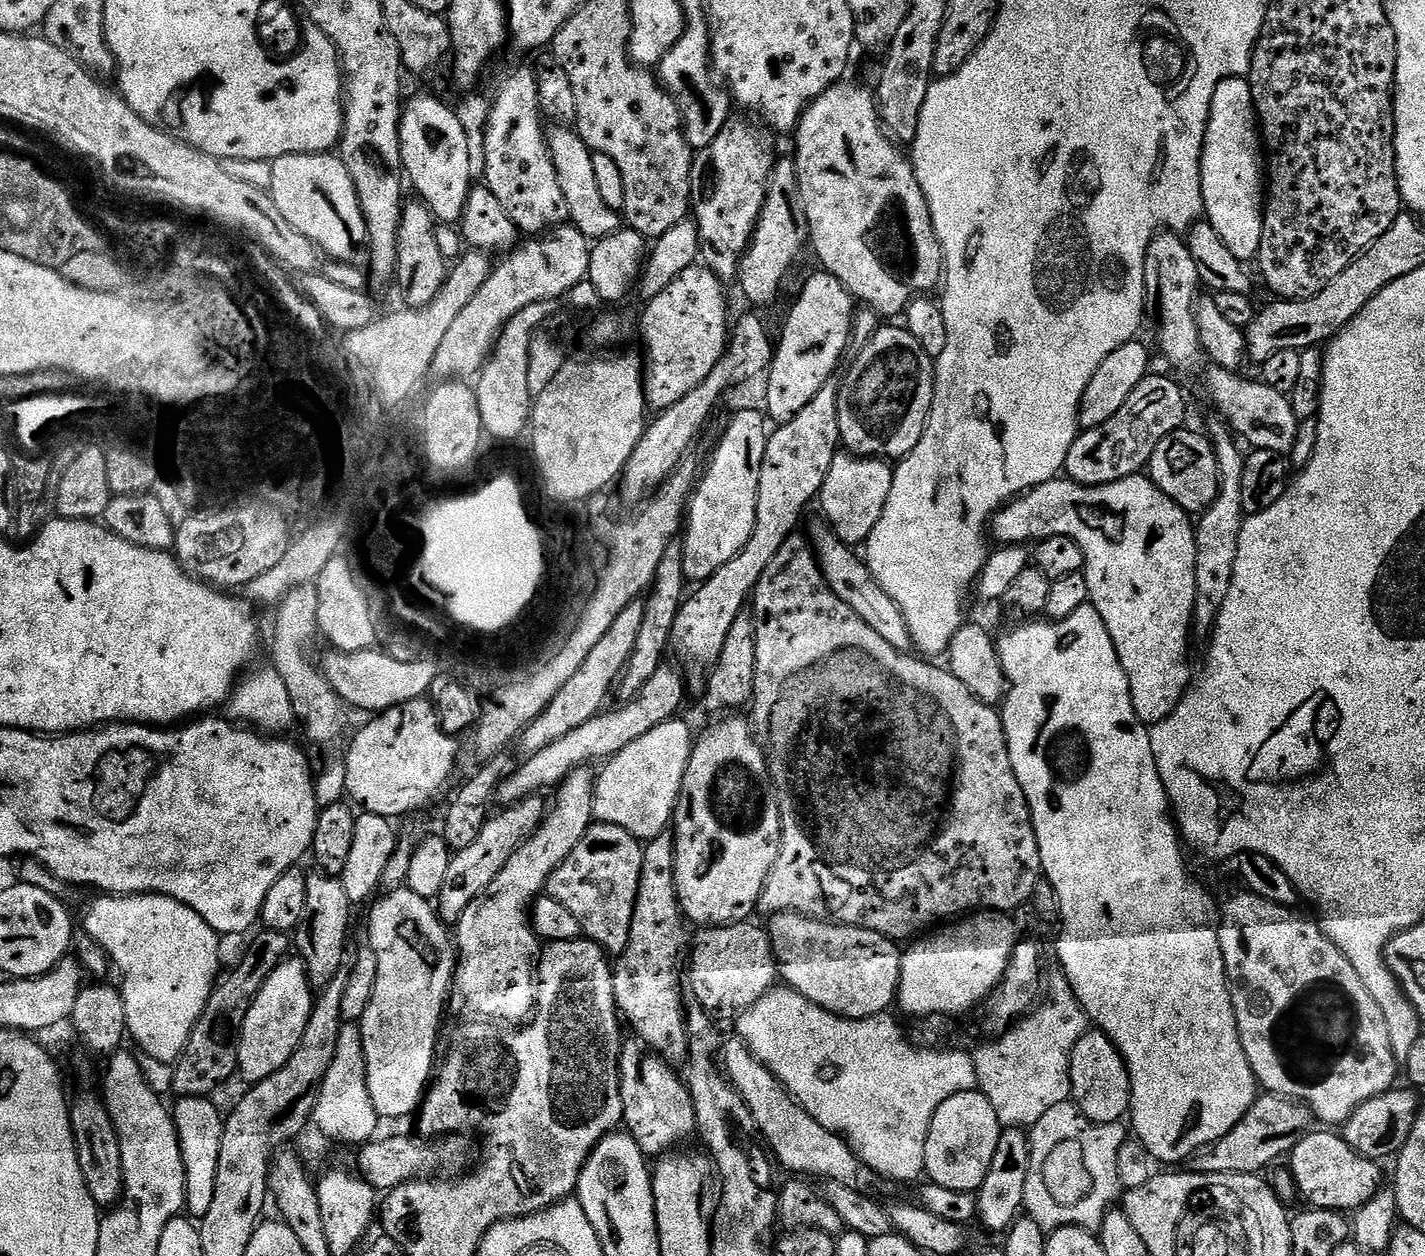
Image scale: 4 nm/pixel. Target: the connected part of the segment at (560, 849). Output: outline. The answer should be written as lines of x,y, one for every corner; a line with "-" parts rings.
591,767
575,768
573,772
565,779
560,781
555,789
556,805
551,805
550,811
545,815
544,820
538,826
538,830
529,840
524,841
518,850
514,850
514,854
510,858
510,862
506,862
506,866
502,866
502,870
498,874
498,878
494,878
494,882
490,882
490,886
486,886
486,890
482,894
478,894
478,898
474,898
474,902
470,902
470,906
466,906
466,910
462,910
462,918
457,920
454,925
454,943
458,949
458,963
455,967
454,991
451,993
451,1003
456,1003
456,1008
460,1012
469,1012
469,1017
483,1018
488,1022
507,1022
509,1025
516,1026
521,1022
527,1021
529,1017
537,1011
538,1008
538,976
534,971
534,965
538,960
538,937
532,930
530,923
530,912
535,899
541,895
548,887
548,879
550,874
554,874
554,870
558,870
558,866
562,866
562,862
566,862
566,858
570,854
570,850
574,850
574,846
578,846
578,842
582,842
582,838
587,834
589,828
594,823
592,814
592,796
596,793
596,781
594,772

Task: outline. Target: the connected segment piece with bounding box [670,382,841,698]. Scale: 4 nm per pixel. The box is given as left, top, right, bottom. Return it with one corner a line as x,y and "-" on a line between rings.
830,382
790,418
790,422
779,425
768,437
766,454
762,458
762,470
758,478
758,494
756,495
756,521
754,534
750,534
750,542
742,546
742,550
722,570
718,570
711,578
703,581
696,593
683,601
674,618
670,652
684,663
682,675
686,688
696,698
703,697
712,668
722,654
722,646
726,642
726,634
730,634
730,626
734,626
734,618
745,611
750,597
758,586
758,578
762,578
762,570
770,566
774,554
786,542
786,538
797,531
800,515
808,503
815,501
822,490
822,482
826,482
826,474
830,474
830,462
834,462
841,447
838,430
838,394
839,387

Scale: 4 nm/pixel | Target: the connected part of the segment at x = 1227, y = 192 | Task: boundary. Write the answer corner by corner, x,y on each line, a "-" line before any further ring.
1243,76
1226,78
1214,90
1206,126
1206,138
1200,151
1200,181
1204,216
1218,230
1230,254
1241,262
1255,261
1260,254
1266,168
1262,163
1262,136
1258,131
1252,85

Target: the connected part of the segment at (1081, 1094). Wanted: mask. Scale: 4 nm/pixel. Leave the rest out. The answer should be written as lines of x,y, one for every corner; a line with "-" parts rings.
1090,1030
1078,1038
1070,1058
1071,1099
1081,1114
1095,1124
1119,1124
1129,1115
1132,1107
1132,1087
1128,1077
1128,1068
1120,1052
1099,1030

